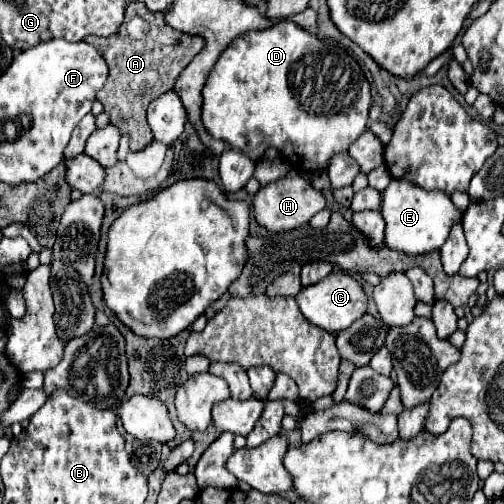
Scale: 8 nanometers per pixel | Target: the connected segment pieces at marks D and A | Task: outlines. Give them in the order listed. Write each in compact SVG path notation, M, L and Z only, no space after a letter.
M284 19L280 21L278 25L270 27L270 29L264 29L264 31L248 31L240 37L236 37L224 51L222 55L218 57L216 65L212 67L204 87L202 87L202 123L206 127L206 131L214 137L214 139L222 139L226 143L230 143L234 149L242 151L244 155L248 155L248 159L252 161L258 161L262 159L264 151L268 147L276 147L278 151L284 153L284 157L292 157L294 159L294 165L298 165L302 171L310 173L310 171L320 171L320 169L326 169L330 159L338 153L348 153L348 147L354 139L360 137L360 133L364 133L368 129L368 111L370 111L370 85L360 69L360 65L346 53L346 51L340 51L334 43L330 41L322 41L318 39L316 35L304 31L302 27L298 27L294 21L290 19Z
M134 1L126 7L126 17L118 33L110 37L88 35L84 41L94 45L110 67L108 81L96 97L104 105L110 125L114 125L120 135L130 137L130 151L144 149L152 143L152 131L146 121L148 105L162 93L172 91L178 75L200 53L204 41L168 27L162 13L148 11L142 1Z

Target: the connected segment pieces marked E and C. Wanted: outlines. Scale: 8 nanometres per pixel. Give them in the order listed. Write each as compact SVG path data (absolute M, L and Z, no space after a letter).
M392 179L390 185L382 191L380 213L386 221L384 231L386 247L408 255L422 255L440 249L448 239L450 229L462 217L460 209L452 203L452 199L444 191L426 191L414 183L400 179Z
M332 273L320 283L302 289L296 295L296 301L300 305L302 315L310 323L314 323L316 327L322 327L328 333L338 333L338 331L348 329L356 319L360 319L368 311L368 301L366 301L362 285L346 273Z

